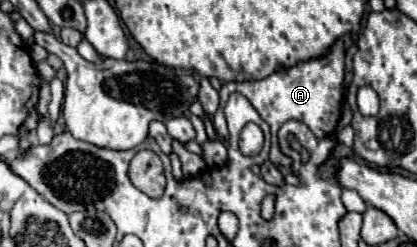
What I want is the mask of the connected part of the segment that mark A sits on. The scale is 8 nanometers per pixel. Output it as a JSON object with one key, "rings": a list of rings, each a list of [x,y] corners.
{"rings":[[[337,42],[331,52],[321,58],[321,60],[311,60],[311,62],[301,62],[299,66],[293,66],[291,70],[279,70],[263,80],[251,80],[251,82],[227,82],[221,86],[219,96],[219,108],[213,116],[213,125],[217,130],[217,136],[220,139],[227,140],[229,135],[227,122],[223,116],[223,106],[227,104],[229,94],[239,92],[243,94],[253,106],[255,110],[261,114],[261,118],[271,126],[271,162],[275,166],[285,166],[291,168],[291,158],[287,158],[281,148],[279,148],[279,140],[277,140],[277,132],[283,126],[283,122],[287,120],[299,120],[303,124],[309,126],[309,130],[317,136],[317,138],[325,138],[329,136],[335,126],[337,126],[337,114],[341,114],[341,104],[343,104],[343,74],[345,74],[345,50],[343,44]]]}

